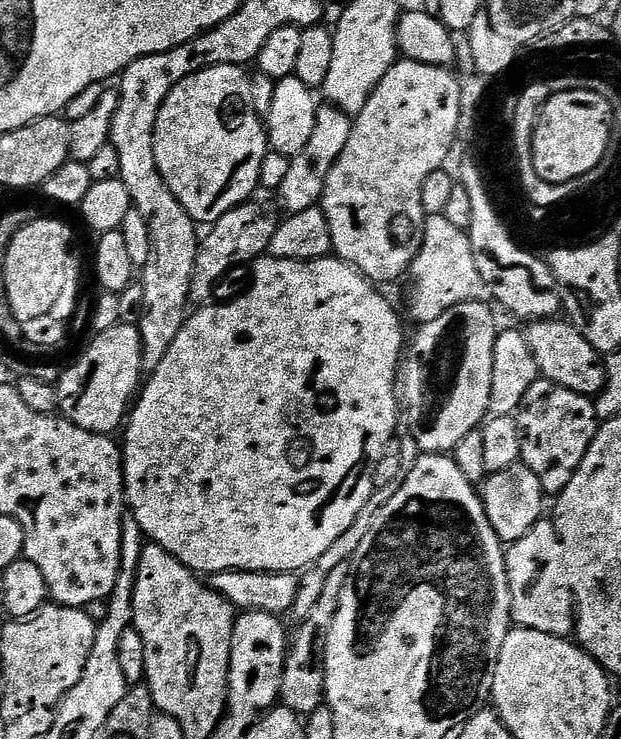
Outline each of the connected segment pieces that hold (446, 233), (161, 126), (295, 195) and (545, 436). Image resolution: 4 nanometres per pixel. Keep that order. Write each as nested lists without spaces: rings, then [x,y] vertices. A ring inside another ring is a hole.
[[[444,215],[428,216],[424,221],[424,232],[420,235],[420,249],[410,269],[412,289],[408,292],[408,316],[416,326],[434,322],[434,318],[442,318],[446,310],[466,302],[487,301],[490,289],[482,282],[482,274],[478,274],[478,266],[474,266],[474,245],[467,231],[453,226]]]
[[[219,64],[213,68],[202,70],[198,74],[190,74],[182,82],[170,90],[166,102],[161,106],[160,113],[156,119],[156,125],[152,133],[154,134],[154,158],[156,159],[156,168],[162,174],[166,186],[178,198],[180,205],[186,210],[186,214],[191,220],[195,220],[197,225],[211,226],[216,223],[222,214],[226,214],[232,208],[237,208],[239,204],[251,201],[253,199],[252,191],[260,188],[260,171],[262,170],[262,158],[270,151],[268,143],[268,134],[266,124],[261,117],[254,114],[250,106],[250,82],[248,81],[249,73],[239,64]]]
[[[324,106],[316,113],[316,125],[310,142],[300,149],[300,153],[291,157],[285,181],[276,189],[276,196],[282,211],[288,214],[301,212],[315,207],[324,195],[326,178],[334,162],[342,154],[346,142],[352,133],[353,121],[339,110]]]
[[[537,378],[526,390],[526,398],[516,413],[520,428],[520,460],[540,479],[546,494],[559,494],[578,470],[586,450],[596,436],[598,417],[595,403],[574,390],[566,390],[554,382]]]

